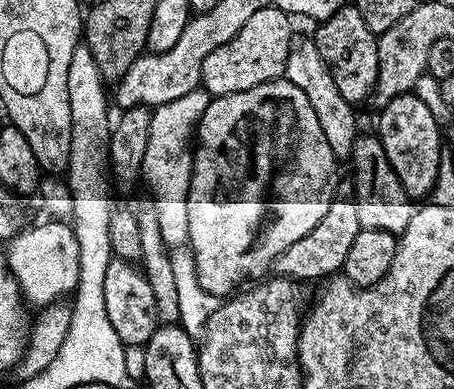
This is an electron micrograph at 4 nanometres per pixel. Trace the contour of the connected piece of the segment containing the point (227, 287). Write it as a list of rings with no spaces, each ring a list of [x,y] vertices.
[[[285,80],[265,82],[256,88],[248,88],[248,92],[236,92],[219,98],[211,97],[204,116],[198,122],[196,145],[193,147],[193,152],[194,167],[188,188],[188,232],[190,233],[188,245],[196,260],[196,276],[200,280],[200,288],[204,288],[204,292],[215,296],[233,295],[243,284],[261,279],[273,267],[280,252],[284,252],[284,248],[296,244],[296,240],[301,240],[303,236],[308,236],[308,232],[312,232],[312,228],[316,228],[316,224],[320,224],[320,220],[324,220],[324,212],[328,212],[330,203],[336,197],[336,182],[334,186],[336,159],[332,148],[328,148],[328,140],[324,140],[324,132],[320,129],[320,120],[316,120],[316,112],[312,108],[312,104],[308,104],[308,96],[304,96],[304,92],[300,92],[300,88],[296,88],[296,84]]]

